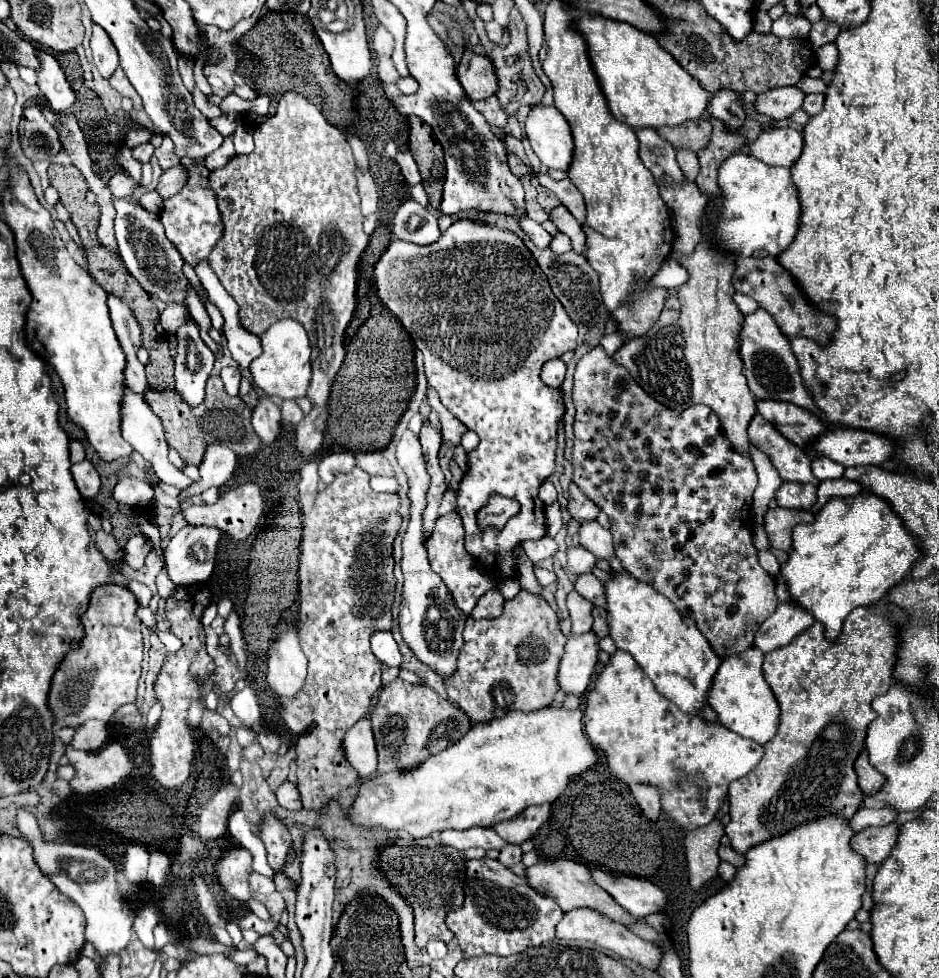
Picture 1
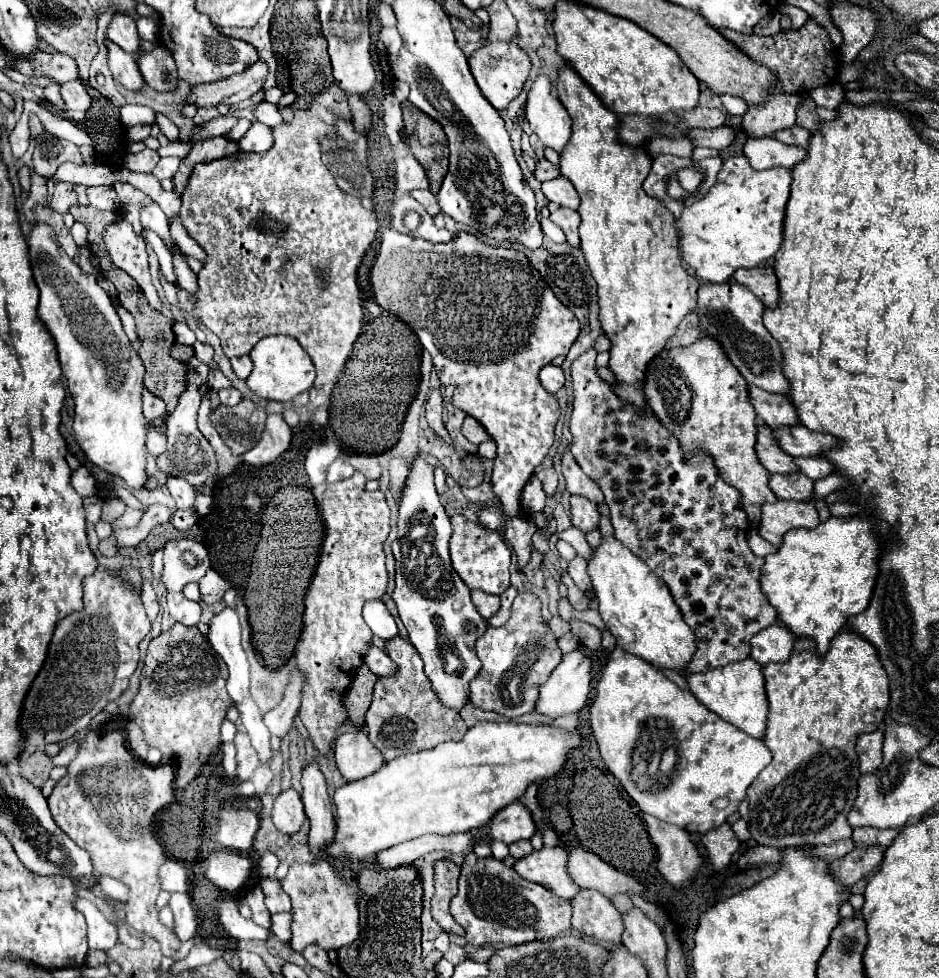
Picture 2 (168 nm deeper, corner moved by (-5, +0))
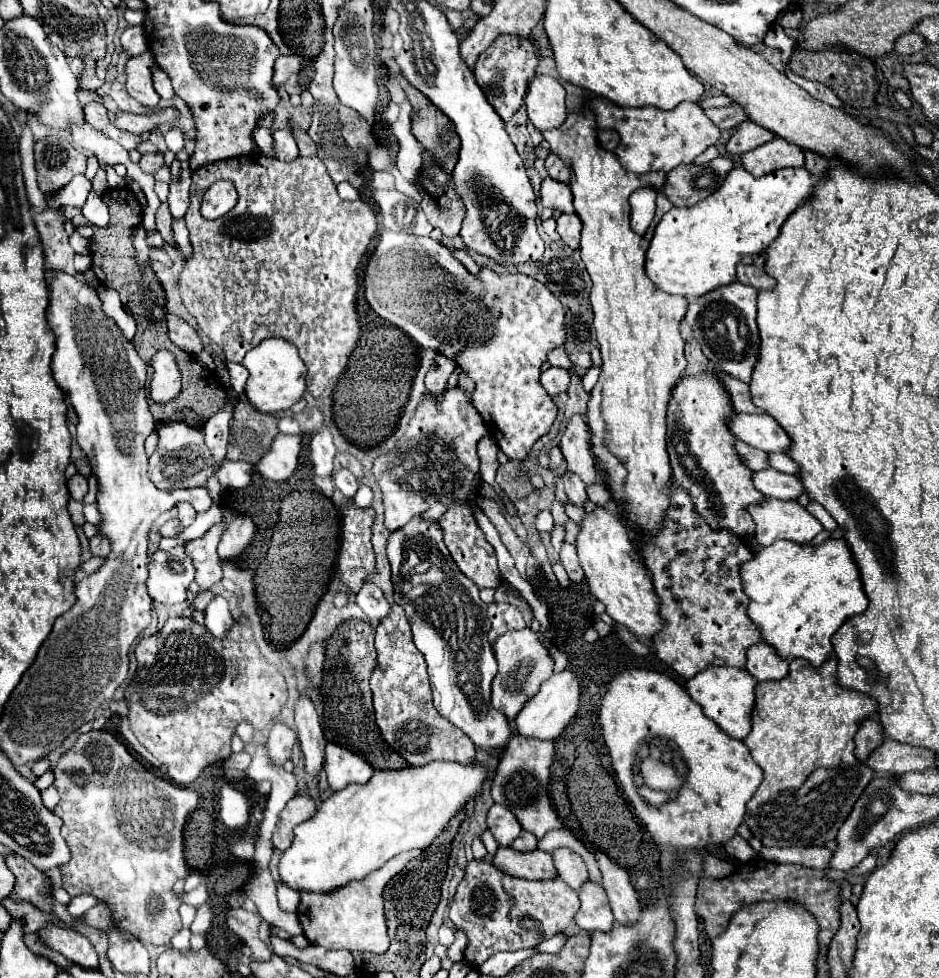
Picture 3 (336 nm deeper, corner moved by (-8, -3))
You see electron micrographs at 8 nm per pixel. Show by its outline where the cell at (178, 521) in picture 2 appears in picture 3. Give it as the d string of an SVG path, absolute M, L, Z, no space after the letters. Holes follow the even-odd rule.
M170 519L170 521L164 523L162 529L160 529L160 535L162 535L162 537L178 537L180 533L182 533L180 519Z

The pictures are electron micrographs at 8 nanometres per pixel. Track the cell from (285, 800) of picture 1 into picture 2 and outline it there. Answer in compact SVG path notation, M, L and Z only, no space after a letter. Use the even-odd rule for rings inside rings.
M293 788L285 790L283 794L275 798L271 816L273 816L273 824L277 826L281 834L287 834L287 836L297 834L305 822L305 810L303 810L301 796Z

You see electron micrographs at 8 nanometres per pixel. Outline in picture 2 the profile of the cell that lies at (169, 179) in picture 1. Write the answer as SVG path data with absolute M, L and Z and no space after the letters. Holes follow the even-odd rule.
M217 136L217 138L211 138L211 140L203 140L203 142L197 142L195 146L191 146L189 154L183 158L175 178L173 178L173 184L175 184L175 192L181 194L187 186L187 180L195 168L195 164L199 162L213 162L213 160L219 160L219 158L225 158L225 156L231 156L239 150L239 144L237 142L229 142L225 140L223 136Z

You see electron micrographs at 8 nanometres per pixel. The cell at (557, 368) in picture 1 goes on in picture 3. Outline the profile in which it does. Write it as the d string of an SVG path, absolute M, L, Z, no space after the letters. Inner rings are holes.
M550 367L548 371L544 371L544 373L540 375L540 383L542 383L544 391L546 391L550 397L554 397L554 395L558 395L558 393L562 393L562 391L568 389L570 375L568 375L566 369Z

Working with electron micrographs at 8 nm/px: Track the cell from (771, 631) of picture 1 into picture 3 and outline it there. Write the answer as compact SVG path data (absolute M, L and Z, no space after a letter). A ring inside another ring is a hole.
M760 641L758 645L752 645L748 649L746 671L752 673L758 681L770 681L770 679L776 681L788 675L788 661L776 655L774 647Z

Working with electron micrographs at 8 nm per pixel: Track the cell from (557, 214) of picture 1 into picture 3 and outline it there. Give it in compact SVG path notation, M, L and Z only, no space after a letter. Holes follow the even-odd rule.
M562 213L558 217L558 233L562 237L562 241L570 247L570 249L578 249L580 247L580 231L582 231L582 221L576 213Z

